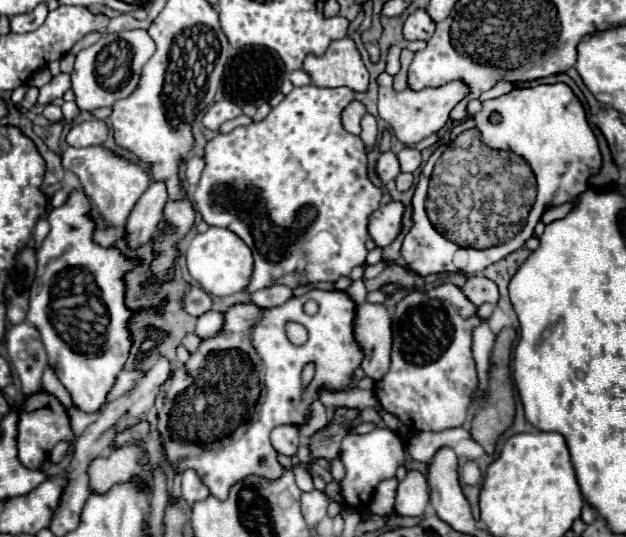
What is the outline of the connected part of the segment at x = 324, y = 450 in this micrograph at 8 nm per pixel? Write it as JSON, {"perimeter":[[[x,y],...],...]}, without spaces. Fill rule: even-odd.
{"perimeter":[[[346,408],[336,410],[336,414],[330,420],[330,426],[320,430],[316,436],[312,436],[308,440],[312,456],[314,458],[326,458],[326,460],[338,458],[338,454],[340,454],[340,440],[348,434],[346,428],[352,424],[356,414],[358,414],[356,410],[346,410]]]}

